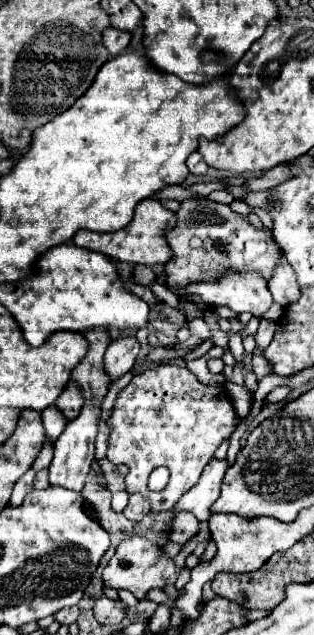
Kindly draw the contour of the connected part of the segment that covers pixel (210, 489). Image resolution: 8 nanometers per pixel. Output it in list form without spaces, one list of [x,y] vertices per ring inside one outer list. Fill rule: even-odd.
[[[211,460],[207,468],[203,470],[203,476],[199,478],[199,484],[195,488],[187,490],[183,498],[173,506],[171,510],[171,522],[177,518],[179,512],[191,512],[197,520],[205,522],[211,516],[211,506],[219,498],[219,486],[225,476],[225,470],[229,468],[227,460]]]

